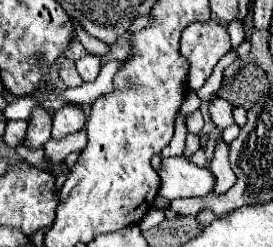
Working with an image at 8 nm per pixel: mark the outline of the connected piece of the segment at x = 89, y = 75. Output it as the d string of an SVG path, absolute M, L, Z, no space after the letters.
M89 54L89 56L81 58L81 60L77 60L75 64L77 64L77 72L83 78L83 82L95 82L95 78L97 78L97 74L101 70L101 58L99 56Z

